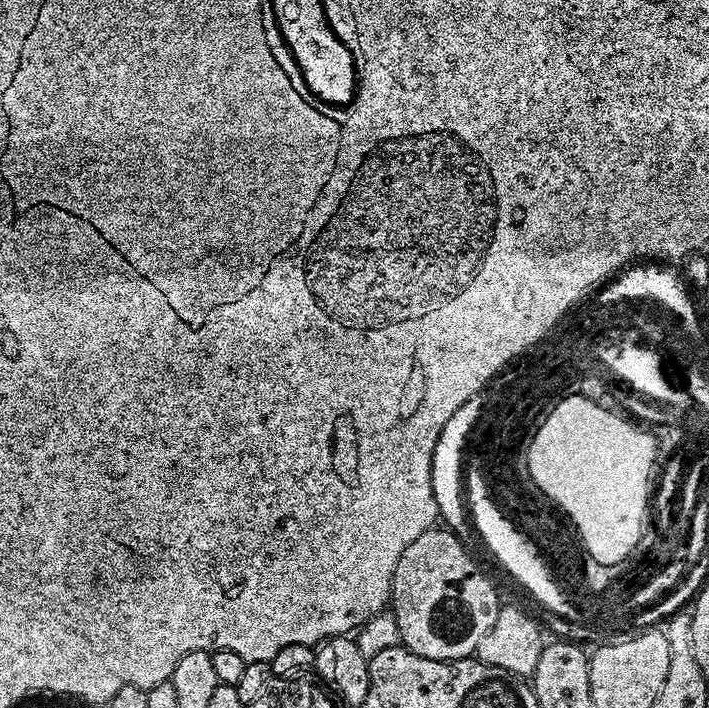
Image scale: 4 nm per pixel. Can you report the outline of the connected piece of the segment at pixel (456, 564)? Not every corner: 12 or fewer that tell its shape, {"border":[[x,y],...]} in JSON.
{"border":[[444,526],[398,558],[400,644],[462,660],[502,599]]}

